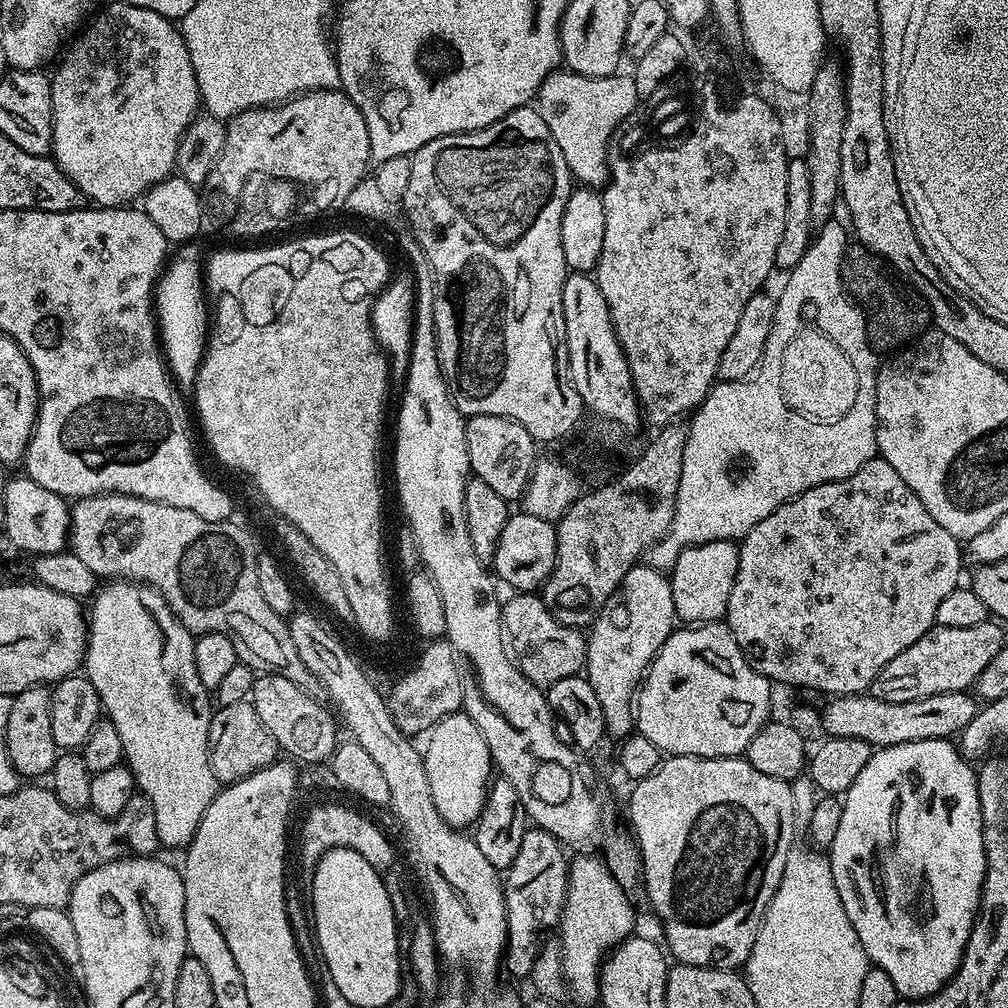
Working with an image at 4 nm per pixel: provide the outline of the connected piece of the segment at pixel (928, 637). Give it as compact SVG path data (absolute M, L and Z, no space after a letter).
M985 622L978 626L933 626L929 632L922 634L914 646L906 646L898 658L890 658L886 666L874 678L870 695L882 702L910 702L918 698L926 698L934 694L946 694L947 692L963 692L971 689L976 683L978 674L990 666L990 660L998 654L998 650L1006 642L1006 636L996 622Z

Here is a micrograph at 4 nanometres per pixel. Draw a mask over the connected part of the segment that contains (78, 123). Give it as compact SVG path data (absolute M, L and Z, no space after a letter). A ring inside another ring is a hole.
M130 2L102 8L91 17L92 25L90 20L87 27L67 45L66 51L58 60L60 69L54 74L51 73L50 155L59 168L75 182L80 193L93 205L101 208L118 208L135 201L132 199L136 195L139 197L149 187L150 180L140 173L140 167L144 163L144 172L152 176L151 178L169 171L169 158L175 157L180 136L196 119L201 111L202 101L194 66L190 62L190 50L186 50L184 36L173 21L154 14L154 10L139 8ZM155 128L156 136L151 136ZM159 152L168 156L168 160L164 156L156 157Z

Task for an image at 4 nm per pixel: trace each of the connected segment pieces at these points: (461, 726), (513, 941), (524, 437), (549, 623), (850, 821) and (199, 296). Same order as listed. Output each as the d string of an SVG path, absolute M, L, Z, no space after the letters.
M463 711L442 717L427 733L428 745L423 745L422 755L430 794L438 814L457 830L475 825L488 796L490 781L494 776L491 752L487 749L482 732Z
M535 826L529 827L525 836L522 838L522 846L519 847L518 856L514 858L513 864L509 867L504 876L504 905L507 908L507 928L508 928L508 946L505 949L504 955L504 964L507 968L510 967L510 972L512 975L524 979L529 977L532 972L532 966L534 962L534 958L540 952L541 939L539 936L543 933L542 929L538 927L540 922L544 922L550 928L555 927L560 920L560 917L563 915L564 904L565 904L565 894L568 892L568 869L570 867L569 857L564 857L564 851L566 851L565 845L561 843L561 841L557 840L555 836L552 836L550 832L545 830L545 828L538 828Z
M494 414L469 416L464 421L466 430L466 450L468 451L468 467L475 479L486 482L486 486L494 489L498 498L509 502L519 501L528 489L528 479L538 463L536 456L537 441L518 422L510 418L502 418Z
M512 594L509 600L503 601L500 618L507 626L512 637L520 636L526 640L526 650L518 666L522 674L539 688L547 690L554 682L562 678L577 675L586 664L586 640L575 628L556 619L552 609L536 594Z
M926 738L922 742L902 742L885 748L877 747L868 763L872 767L872 796L868 796L868 800L842 800L844 806L842 822L838 822L838 834L834 834L834 842L830 849L834 886L846 910L846 918L850 918L850 926L854 926L858 934L858 942L862 942L862 950L866 950L869 961L875 967L890 974L897 993L906 1000L927 1000L952 979L958 970L960 960L964 957L966 942L972 933L972 924L976 921L980 906L980 895L984 889L986 874L982 806L978 802L977 769L971 768L967 763L971 764L959 747L948 738L942 740Z
M197 241L179 245L171 255L154 293L154 312L157 317L161 353L177 393L191 395L204 357L210 314L206 299L204 267L206 252Z

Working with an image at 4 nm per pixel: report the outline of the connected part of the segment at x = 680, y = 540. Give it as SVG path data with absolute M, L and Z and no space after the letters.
M827 220L825 224L819 225L818 235L802 254L802 258L787 273L788 281L784 284L780 296L775 297L776 313L774 314L774 326L770 330L770 338L766 338L766 350L760 359L760 365L755 372L746 380L725 380L713 384L708 396L700 404L695 412L691 413L690 423L688 424L688 437L686 446L682 454L682 478L678 482L678 494L676 495L676 509L672 519L672 527L665 534L663 540L653 544L646 553L646 560L653 568L661 570L671 570L678 554L682 554L684 548L689 548L692 544L705 544L715 540L731 540L739 542L744 539L745 534L754 530L762 518L774 514L778 506L782 506L787 500L793 500L806 490L810 490L819 484L834 482L835 480L845 480L850 478L857 470L877 455L876 447L876 394L870 394L870 380L862 382L858 368L854 366L854 360L848 356L848 352L832 338L832 334L822 326L820 322L820 312L818 304L814 302L816 296L836 296L838 288L836 284L844 284L844 279L840 277L840 270L844 266L844 253L850 247L849 229L838 226L836 220Z

